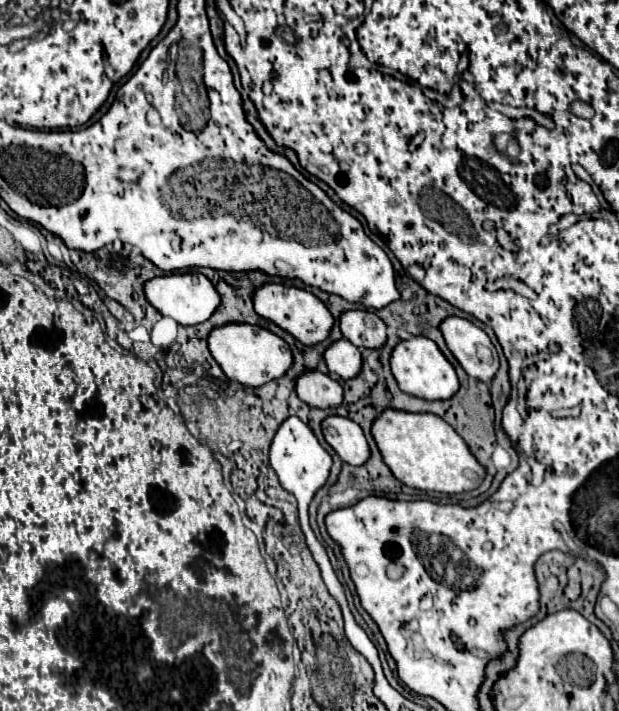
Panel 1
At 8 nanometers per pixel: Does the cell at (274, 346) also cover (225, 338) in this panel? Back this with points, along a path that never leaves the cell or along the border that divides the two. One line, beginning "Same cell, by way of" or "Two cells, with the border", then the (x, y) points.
Same cell, by way of (249, 347)

